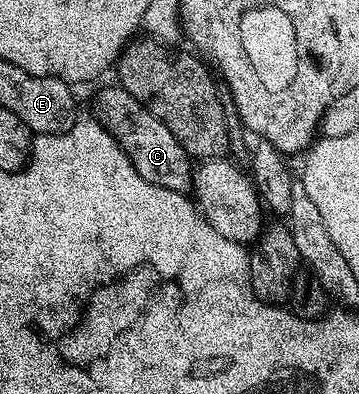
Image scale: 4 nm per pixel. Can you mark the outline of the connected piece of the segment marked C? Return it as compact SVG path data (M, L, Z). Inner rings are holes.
M119 84L112 85L103 87L97 94L95 114L101 125L123 147L133 161L135 172L139 172L143 180L151 180L151 184L159 184L168 190L188 191L193 185L195 169L191 155L175 136L171 136L171 128L167 128L159 116L151 116L151 112L147 112L147 108L143 108L143 104Z

